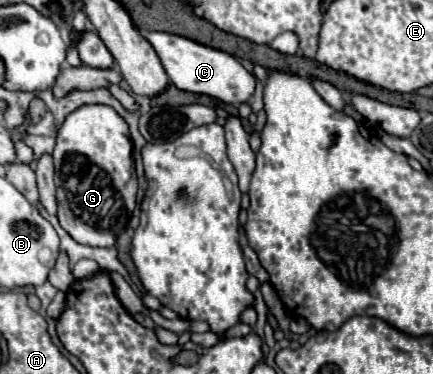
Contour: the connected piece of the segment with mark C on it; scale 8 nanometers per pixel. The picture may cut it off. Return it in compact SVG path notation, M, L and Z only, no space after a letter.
M146 32L144 36L154 46L164 70L168 72L170 82L176 88L194 92L194 94L206 94L206 96L218 98L226 104L242 104L252 98L252 94L256 90L256 76L252 72L248 72L232 54L204 46L200 42L194 42L194 40L178 36L178 34Z

